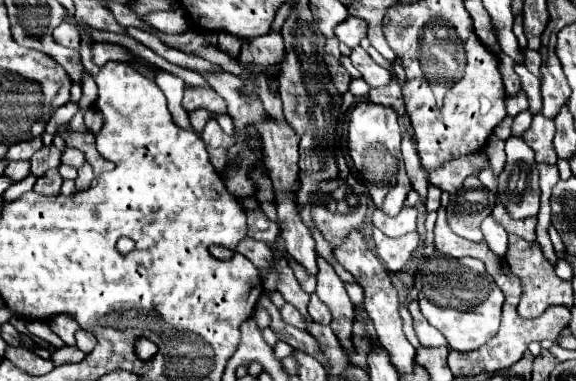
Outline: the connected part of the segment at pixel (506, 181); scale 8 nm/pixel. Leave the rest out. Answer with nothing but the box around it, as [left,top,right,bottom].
[497,136,539,220]

